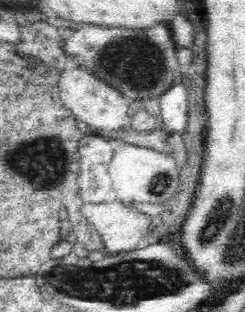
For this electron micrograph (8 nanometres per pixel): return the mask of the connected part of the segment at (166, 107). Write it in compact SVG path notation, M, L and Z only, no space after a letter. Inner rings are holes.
M175 83L172 88L160 97L160 126L181 133L187 129L188 122L188 93L184 83Z

